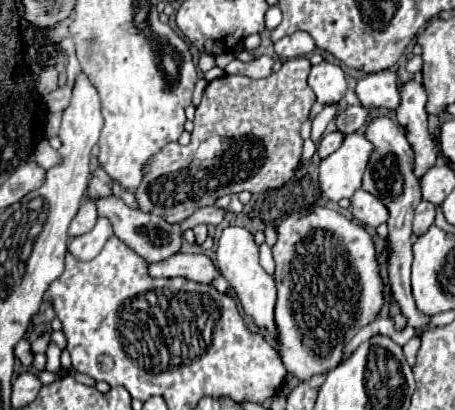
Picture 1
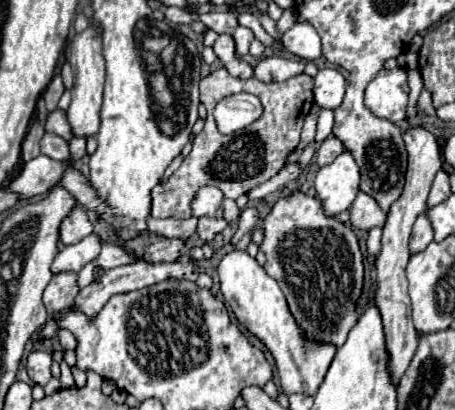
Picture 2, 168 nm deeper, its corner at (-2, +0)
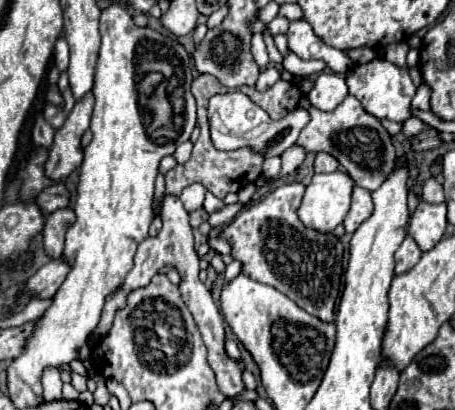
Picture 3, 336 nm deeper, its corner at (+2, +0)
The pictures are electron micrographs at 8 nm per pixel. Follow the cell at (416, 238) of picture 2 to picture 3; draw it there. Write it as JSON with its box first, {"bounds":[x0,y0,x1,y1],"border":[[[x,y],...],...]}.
{"bounds":[395,234,423,274],"border":[[[407,234],[405,240],[401,242],[401,246],[395,252],[395,274],[401,274],[401,272],[407,272],[409,268],[413,268],[419,262],[421,254],[423,254],[421,248]]]}

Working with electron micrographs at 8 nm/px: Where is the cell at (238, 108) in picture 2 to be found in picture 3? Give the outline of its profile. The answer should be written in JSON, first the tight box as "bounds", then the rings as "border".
{"bounds":[209,90,309,158],"border":[[[231,90],[225,94],[215,94],[209,100],[209,124],[211,124],[211,140],[217,150],[237,150],[241,146],[255,148],[257,152],[263,152],[265,158],[269,156],[281,156],[289,142],[295,142],[299,138],[299,132],[309,122],[309,112],[305,108],[297,108],[289,112],[283,120],[273,122],[263,108],[259,108],[249,96],[241,94],[239,90]]]}

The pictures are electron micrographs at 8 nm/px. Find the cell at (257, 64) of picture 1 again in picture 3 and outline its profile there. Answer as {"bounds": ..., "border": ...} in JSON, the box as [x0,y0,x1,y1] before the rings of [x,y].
{"bounds":[255,66,281,90],"border":[[[267,66],[267,68],[263,68],[261,70],[261,74],[259,74],[259,80],[257,80],[257,84],[255,84],[255,88],[257,90],[267,90],[269,86],[273,86],[277,80],[281,78],[281,68],[277,68],[277,66]]]}

